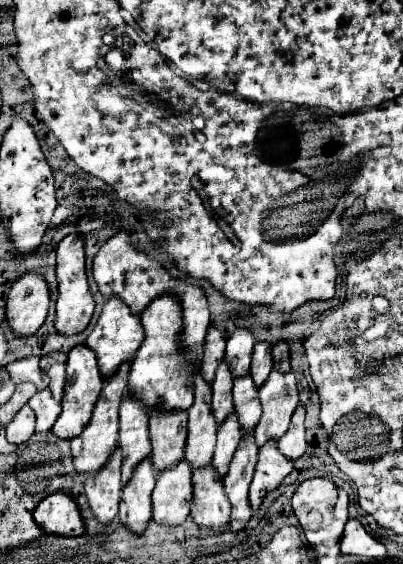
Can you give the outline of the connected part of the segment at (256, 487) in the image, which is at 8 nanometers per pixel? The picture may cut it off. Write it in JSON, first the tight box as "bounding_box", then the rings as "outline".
{"bounding_box":[249,441,293,511],"outline":[[[269,441],[259,449],[259,461],[255,467],[255,477],[251,481],[251,493],[249,493],[253,511],[261,507],[263,497],[269,491],[277,489],[291,471],[293,471],[293,461],[281,455],[275,441]]]}

